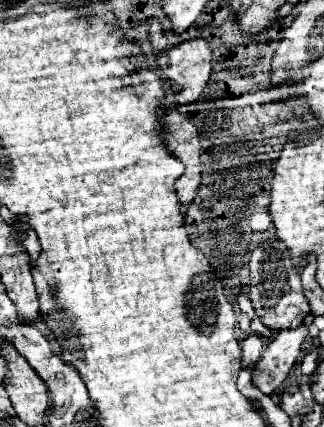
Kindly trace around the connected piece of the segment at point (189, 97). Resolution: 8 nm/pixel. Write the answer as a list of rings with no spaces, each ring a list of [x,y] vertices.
[[[206,39],[184,41],[178,47],[162,51],[156,65],[176,91],[176,105],[188,105],[202,97],[212,73],[212,51]]]

